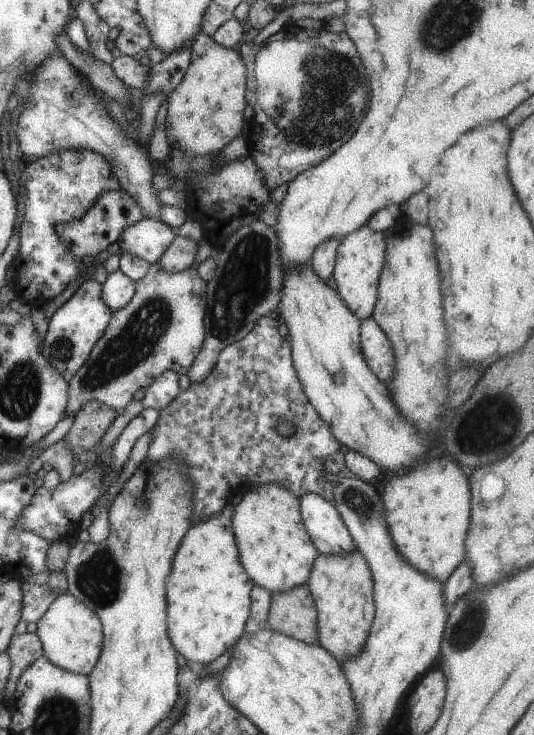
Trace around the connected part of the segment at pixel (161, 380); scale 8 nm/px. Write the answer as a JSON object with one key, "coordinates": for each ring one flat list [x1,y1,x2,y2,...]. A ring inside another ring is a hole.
{"coordinates":[[164,370,149,386,146,386,144,395,140,400,143,409,155,409,167,406,179,392,176,372]]}

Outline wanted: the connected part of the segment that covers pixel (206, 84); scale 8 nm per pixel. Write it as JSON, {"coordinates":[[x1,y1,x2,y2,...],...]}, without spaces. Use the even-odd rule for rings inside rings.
{"coordinates":[[197,31,192,40,189,66,181,82,169,92,167,99,166,121,164,123,166,140,171,145,177,145,186,157,198,157,204,154,217,154,225,144,240,134,243,124,243,108,247,102,244,96,245,65,241,55,235,50,217,44,203,31]]}

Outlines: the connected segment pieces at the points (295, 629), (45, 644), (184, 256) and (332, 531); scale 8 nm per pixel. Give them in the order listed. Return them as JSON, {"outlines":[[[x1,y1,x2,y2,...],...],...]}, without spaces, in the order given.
{"outlines":[[[305,584,270,593,269,629,308,645,317,645,317,611]],[[68,592,59,593,36,620,34,632,41,641,43,655,55,666,87,676,97,662,102,647,102,628,98,616]],[[176,235,164,253,157,259,157,263,166,273,179,272,193,262,193,256,195,256,198,246,199,244,195,244,193,240]],[[313,493,298,499,300,515,319,555,343,556,355,550,353,539,331,502]]]}

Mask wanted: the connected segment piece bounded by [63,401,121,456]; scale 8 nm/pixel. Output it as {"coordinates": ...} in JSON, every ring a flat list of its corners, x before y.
{"coordinates":[[98,401,86,402,74,414,74,421,63,439,75,456,85,454,120,413]]}

